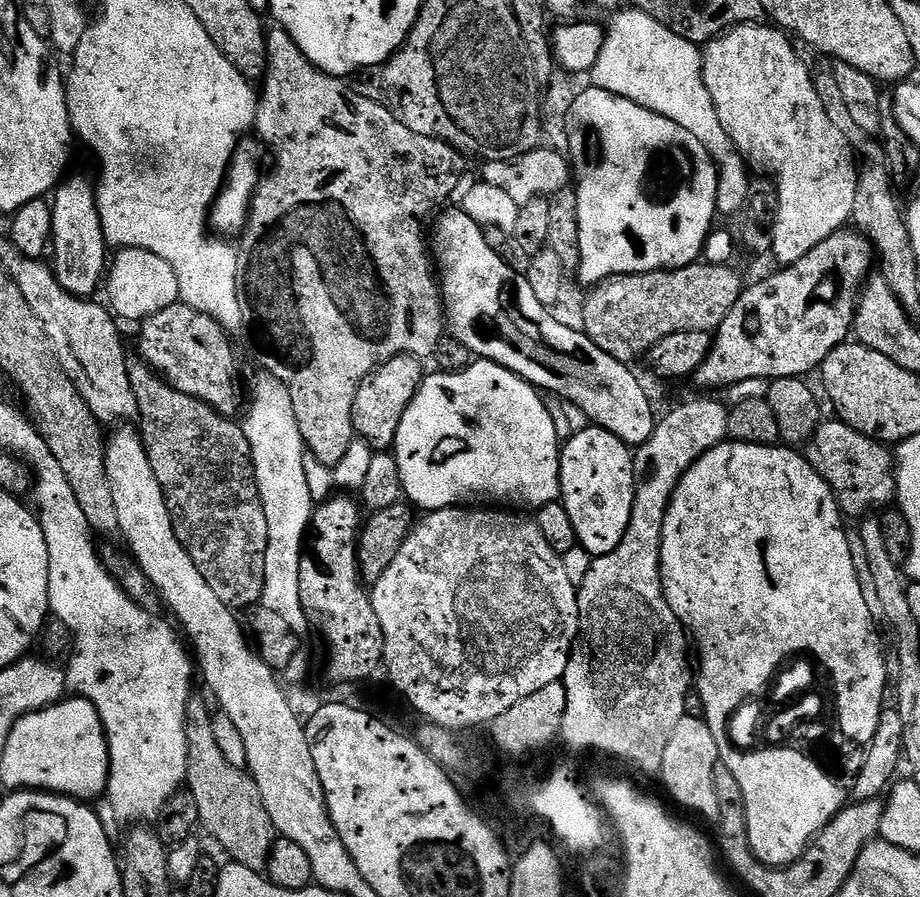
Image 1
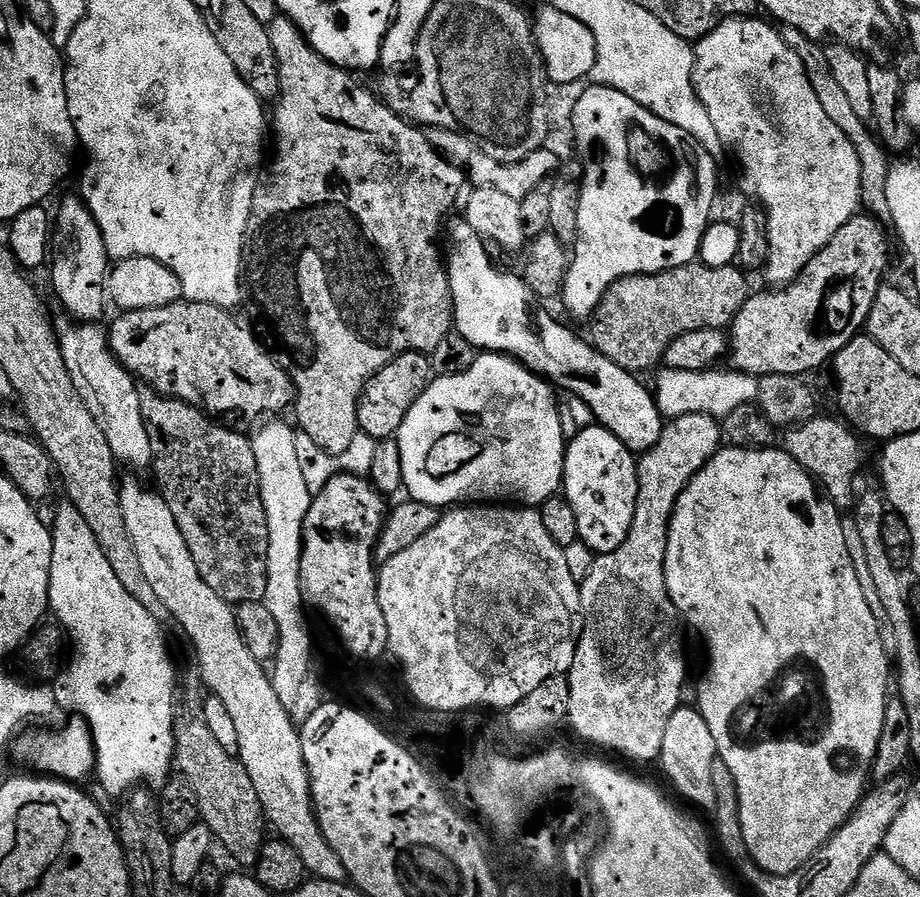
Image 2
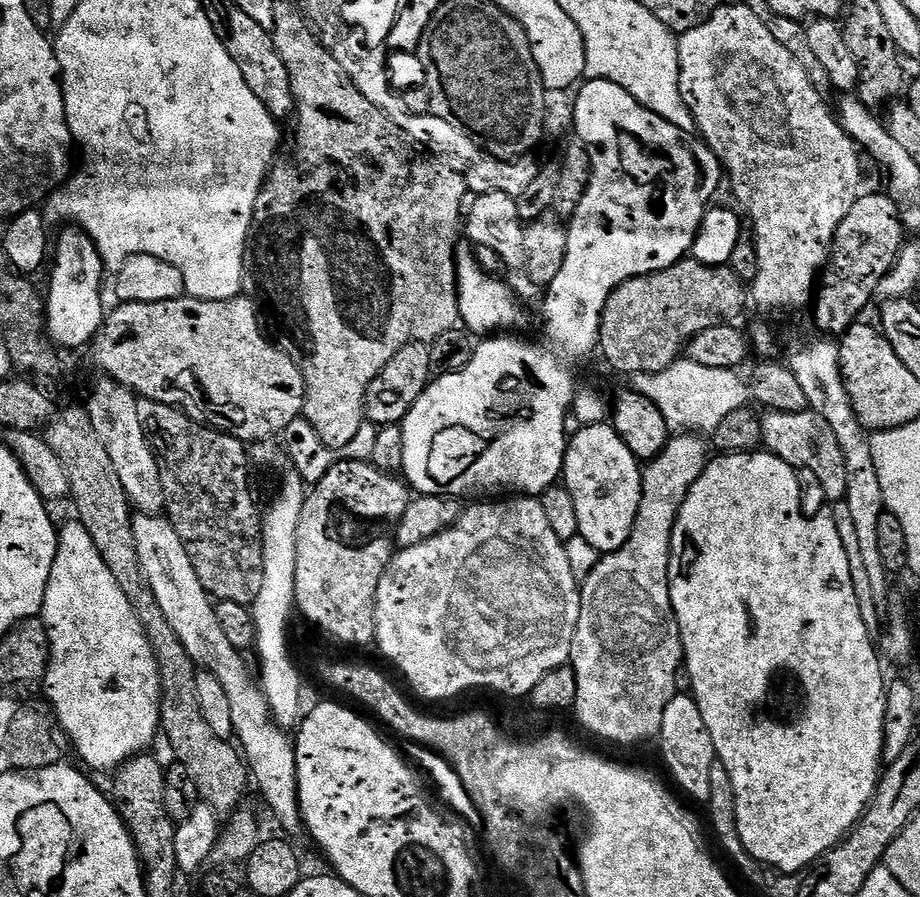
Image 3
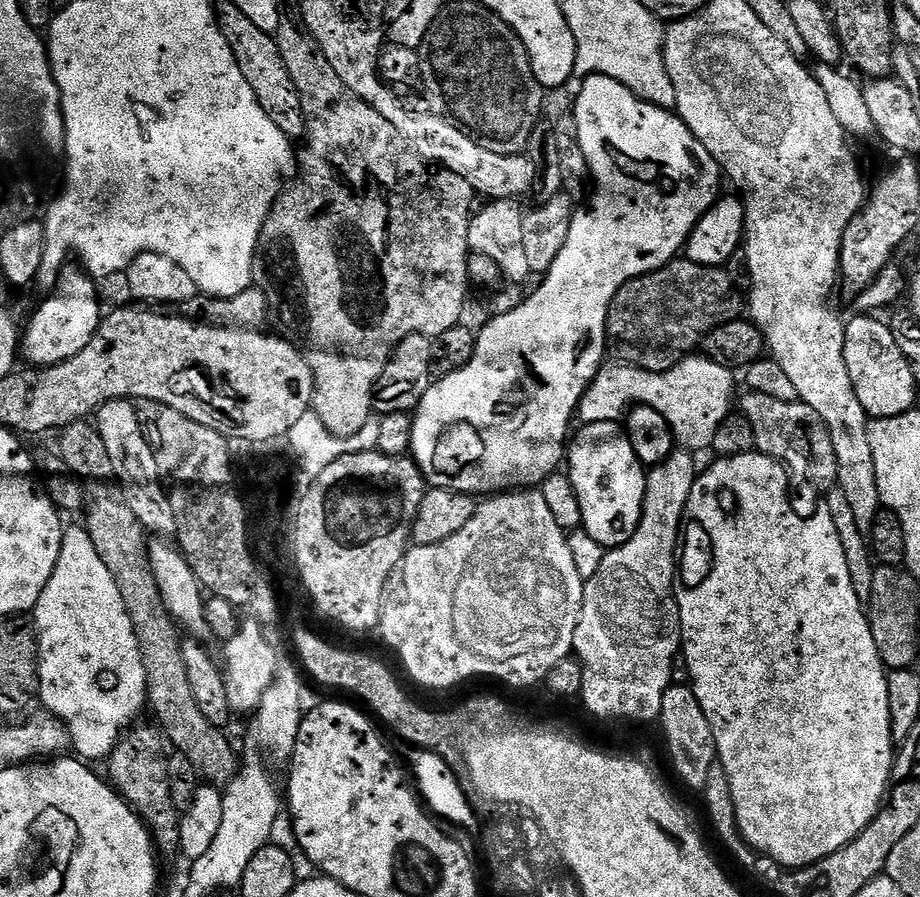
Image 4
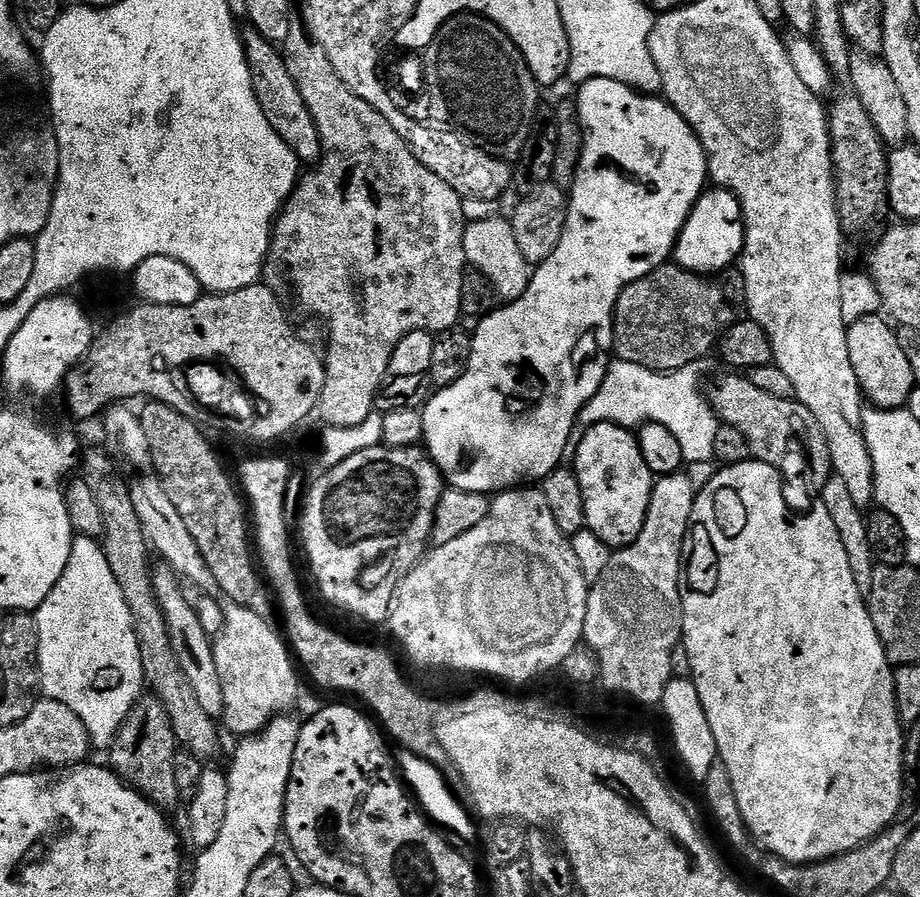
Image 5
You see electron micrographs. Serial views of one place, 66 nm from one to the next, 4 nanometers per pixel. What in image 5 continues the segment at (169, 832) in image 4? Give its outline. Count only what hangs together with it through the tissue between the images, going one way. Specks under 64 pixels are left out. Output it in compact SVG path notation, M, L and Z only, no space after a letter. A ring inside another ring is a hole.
M144 694L130 710L130 714L126 714L114 738L110 749L110 767L125 784L129 784L135 792L141 792L155 808L169 810L181 803L174 776L177 749L176 735L162 702L154 694Z

